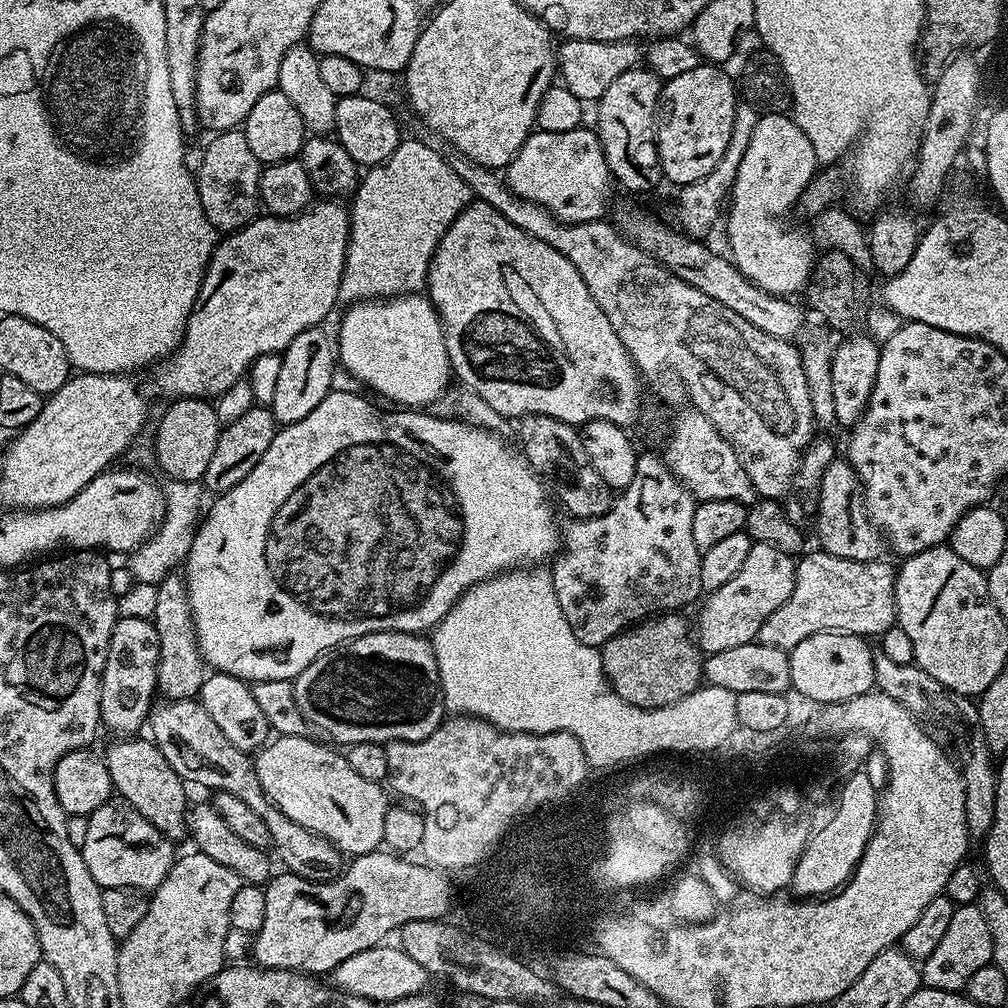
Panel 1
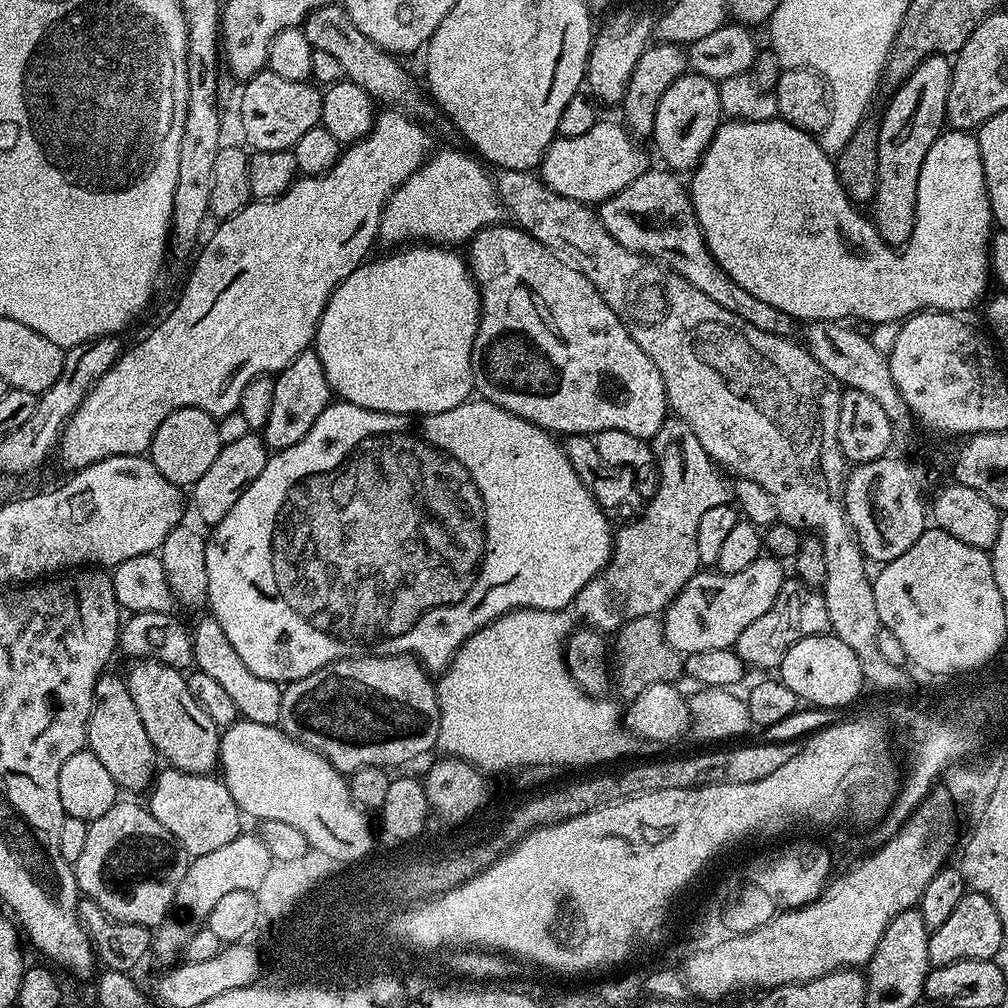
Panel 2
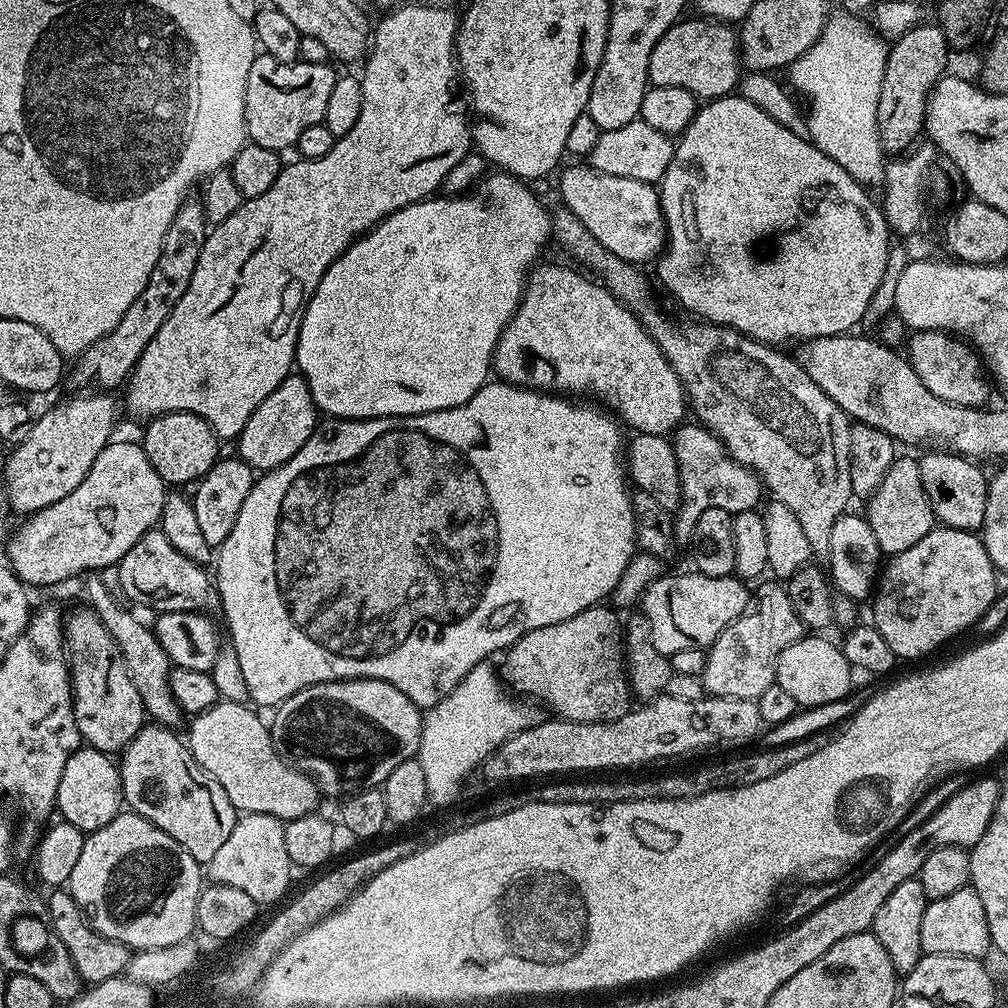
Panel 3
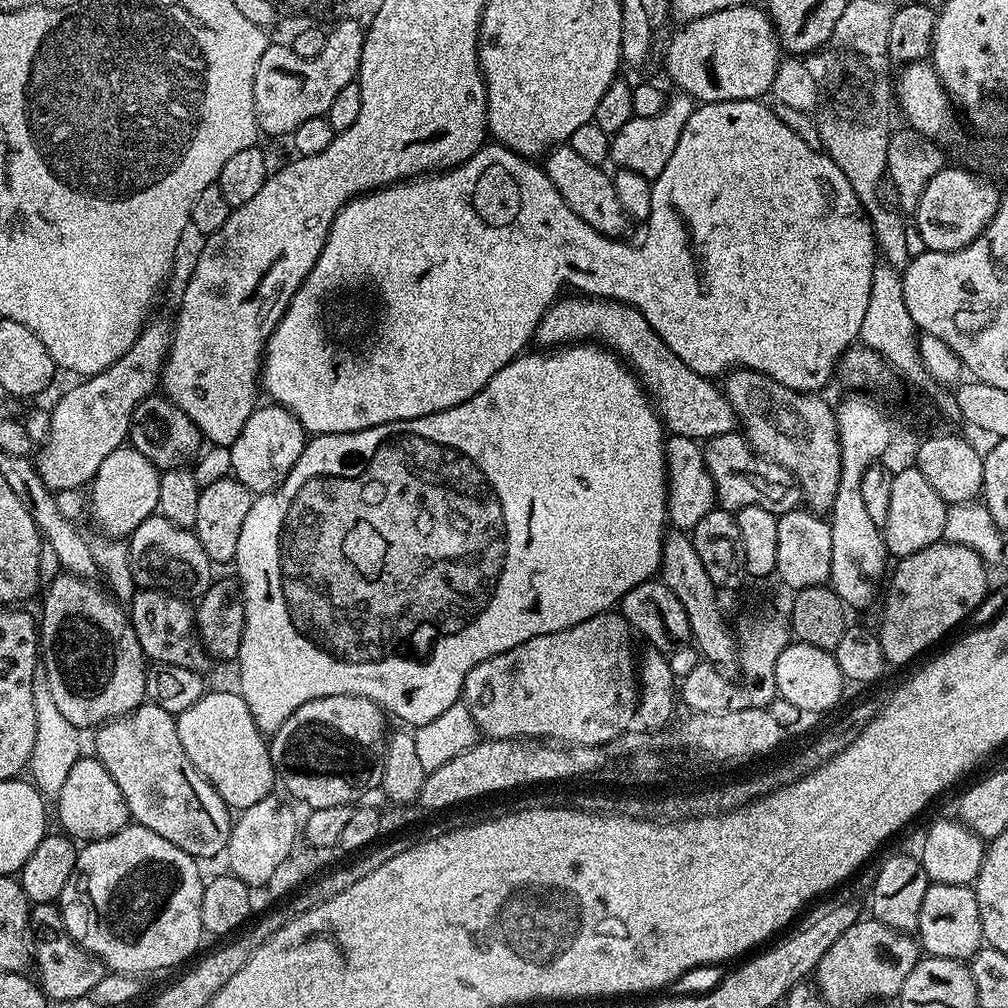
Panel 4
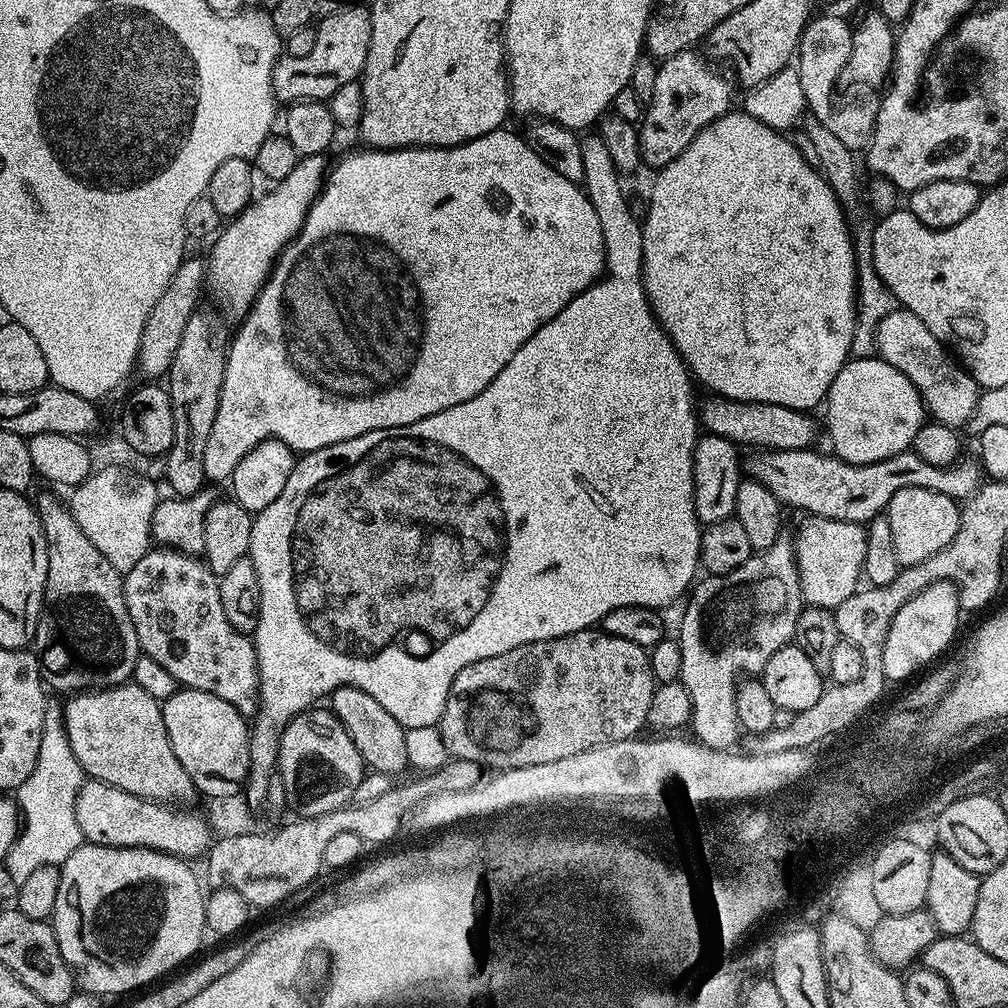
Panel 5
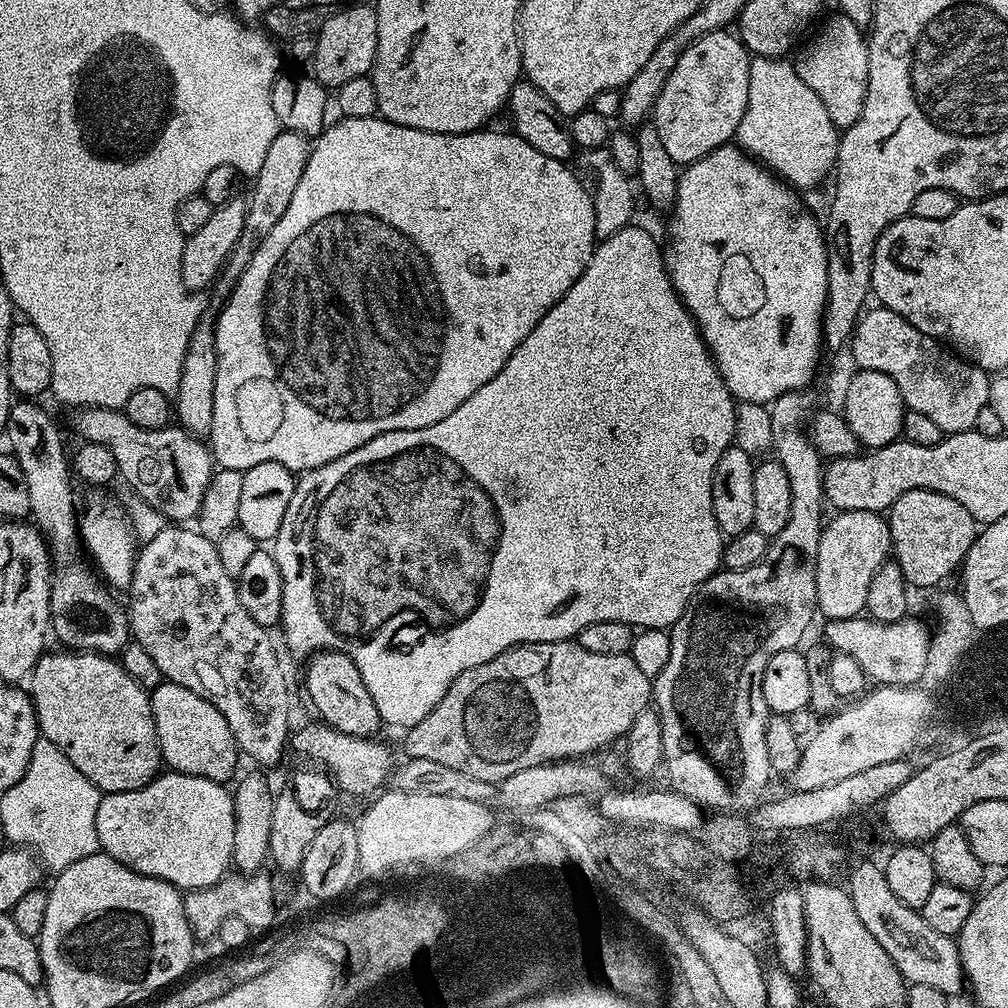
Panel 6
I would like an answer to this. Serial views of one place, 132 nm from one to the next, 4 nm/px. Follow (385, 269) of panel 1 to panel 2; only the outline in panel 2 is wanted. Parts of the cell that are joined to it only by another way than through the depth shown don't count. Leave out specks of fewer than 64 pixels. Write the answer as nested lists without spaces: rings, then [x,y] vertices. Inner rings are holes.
[[[458,150],[439,152],[430,156],[418,171],[392,192],[380,219],[379,239],[392,244],[388,246],[408,241],[434,244],[455,244],[458,241],[462,244],[503,217],[495,181],[484,170],[485,165],[473,155]]]

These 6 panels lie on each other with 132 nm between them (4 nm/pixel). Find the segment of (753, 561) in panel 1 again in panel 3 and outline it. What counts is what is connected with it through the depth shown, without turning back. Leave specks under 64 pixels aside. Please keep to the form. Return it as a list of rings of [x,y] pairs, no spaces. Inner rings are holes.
[[[689,570],[685,576],[661,575],[649,588],[644,591],[642,597],[642,615],[650,622],[650,638],[654,638],[654,647],[658,654],[671,658],[678,654],[678,650],[690,650],[691,648],[711,648],[713,642],[730,626],[730,622],[737,620],[747,610],[750,603],[750,588],[745,581],[735,575],[722,578],[710,578],[695,570]]]

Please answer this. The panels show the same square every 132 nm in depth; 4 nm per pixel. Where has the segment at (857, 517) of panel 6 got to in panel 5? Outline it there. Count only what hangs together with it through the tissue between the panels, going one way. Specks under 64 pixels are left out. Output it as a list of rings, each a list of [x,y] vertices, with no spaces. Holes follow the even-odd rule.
[[[808,516],[805,521],[794,535],[796,565],[804,603],[813,608],[835,610],[861,587],[868,533],[865,525],[851,524],[845,520]]]

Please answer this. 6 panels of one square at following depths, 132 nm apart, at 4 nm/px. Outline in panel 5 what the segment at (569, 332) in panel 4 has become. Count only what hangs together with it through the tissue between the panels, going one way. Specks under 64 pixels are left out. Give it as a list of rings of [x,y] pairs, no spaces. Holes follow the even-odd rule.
[[[713,395],[699,405],[698,420],[705,433],[726,438],[732,444],[749,444],[752,450],[802,450],[812,448],[816,440],[816,424],[808,412],[799,412],[777,404],[751,404],[741,400],[725,400]]]

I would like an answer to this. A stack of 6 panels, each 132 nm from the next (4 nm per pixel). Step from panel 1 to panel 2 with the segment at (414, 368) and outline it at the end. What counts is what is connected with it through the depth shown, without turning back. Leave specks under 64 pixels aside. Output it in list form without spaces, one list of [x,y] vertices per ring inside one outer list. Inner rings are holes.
[[[404,246],[399,250],[389,251],[392,252],[389,256],[380,256],[377,260],[372,258],[359,264],[354,274],[347,276],[332,291],[332,296],[326,302],[326,310],[316,327],[314,351],[316,357],[322,362],[322,370],[326,370],[328,387],[343,403],[362,406],[366,410],[375,412],[393,412],[399,416],[429,416],[446,410],[454,410],[454,406],[463,404],[473,395],[472,347],[480,325],[480,289],[472,279],[465,257],[451,250],[453,249],[448,246]]]

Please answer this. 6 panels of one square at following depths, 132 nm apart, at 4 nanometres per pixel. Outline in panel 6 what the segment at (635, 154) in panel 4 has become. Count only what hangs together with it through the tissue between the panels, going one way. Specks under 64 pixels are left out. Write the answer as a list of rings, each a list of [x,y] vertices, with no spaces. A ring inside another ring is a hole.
[[[731,31],[711,32],[698,38],[678,58],[678,66],[670,70],[670,78],[666,78],[666,86],[662,86],[662,94],[658,94],[658,102],[654,109],[654,121],[658,135],[666,152],[677,166],[687,166],[710,154],[716,148],[729,143],[735,137],[738,126],[742,122],[742,114],[746,114],[748,87],[750,86],[750,53],[744,47],[739,35]]]

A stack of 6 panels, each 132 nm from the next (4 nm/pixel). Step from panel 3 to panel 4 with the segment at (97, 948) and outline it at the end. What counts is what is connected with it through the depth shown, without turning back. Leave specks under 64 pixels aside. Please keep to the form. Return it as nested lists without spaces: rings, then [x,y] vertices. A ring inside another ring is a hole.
[[[32,904],[28,926],[34,968],[36,964],[35,975],[49,1001],[91,996],[106,973],[104,963],[93,952],[88,952],[81,944],[74,942],[74,938],[70,938],[59,907],[56,904]]]

